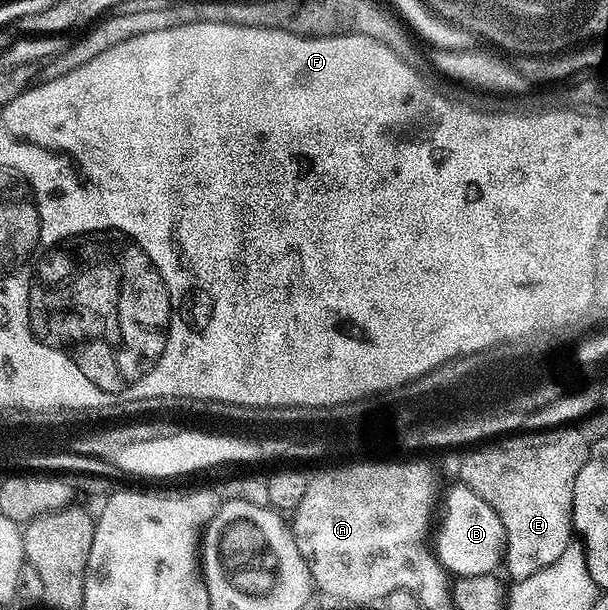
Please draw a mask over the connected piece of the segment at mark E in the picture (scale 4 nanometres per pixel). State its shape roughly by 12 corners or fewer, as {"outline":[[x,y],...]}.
{"outline":[[575,426],[484,443],[458,479],[518,582],[573,542]]}

